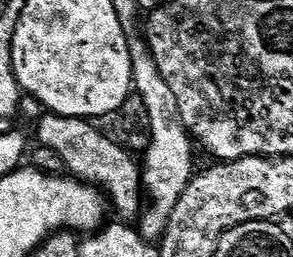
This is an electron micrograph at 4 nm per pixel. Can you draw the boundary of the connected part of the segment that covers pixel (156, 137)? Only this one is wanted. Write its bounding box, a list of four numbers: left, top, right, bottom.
[130,42,194,241]

